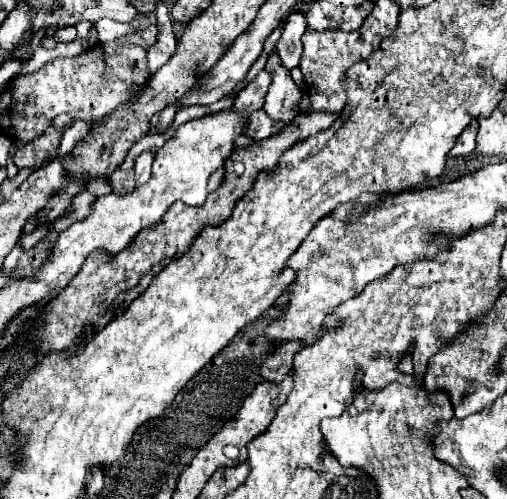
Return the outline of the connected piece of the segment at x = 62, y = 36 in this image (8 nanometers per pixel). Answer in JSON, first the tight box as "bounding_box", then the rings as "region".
{"bounding_box":[52,26,77,43],"region":[[[75,26],[62,27],[62,29],[56,29],[52,33],[52,37],[54,37],[56,43],[70,43],[70,41],[76,39],[77,31]]]}

